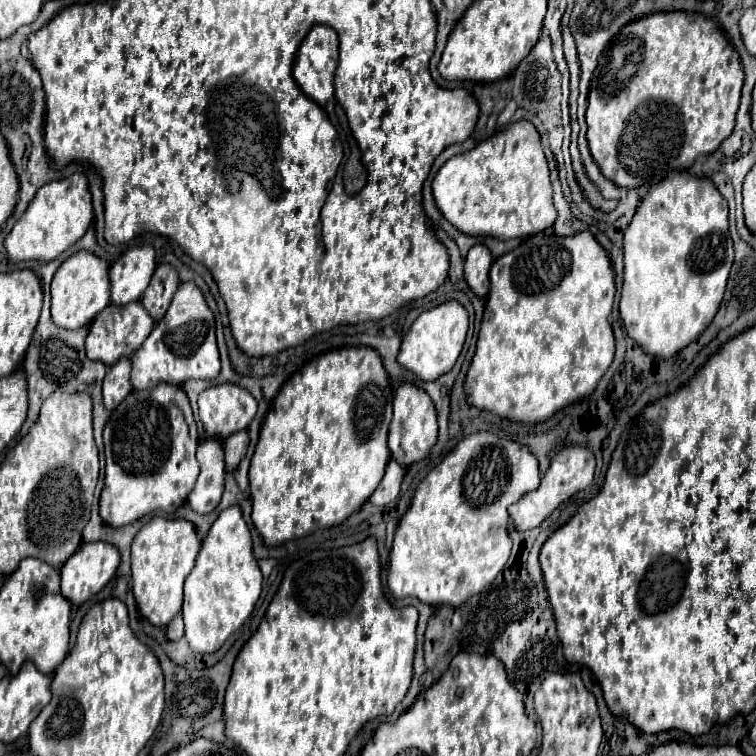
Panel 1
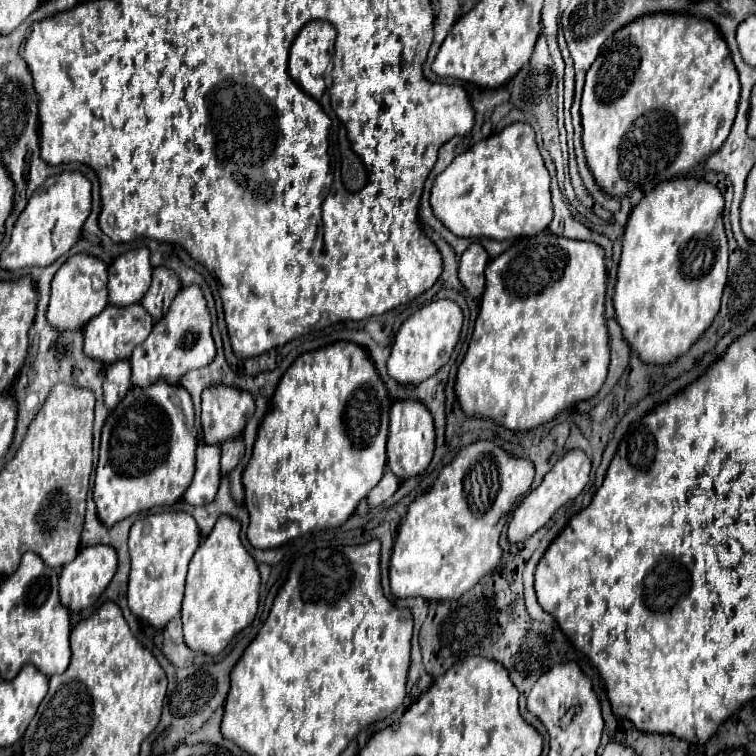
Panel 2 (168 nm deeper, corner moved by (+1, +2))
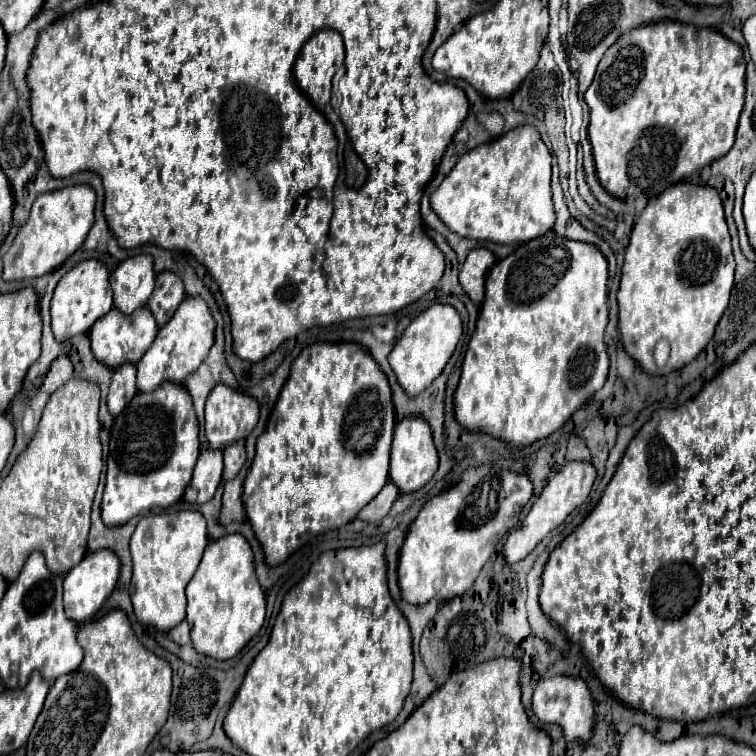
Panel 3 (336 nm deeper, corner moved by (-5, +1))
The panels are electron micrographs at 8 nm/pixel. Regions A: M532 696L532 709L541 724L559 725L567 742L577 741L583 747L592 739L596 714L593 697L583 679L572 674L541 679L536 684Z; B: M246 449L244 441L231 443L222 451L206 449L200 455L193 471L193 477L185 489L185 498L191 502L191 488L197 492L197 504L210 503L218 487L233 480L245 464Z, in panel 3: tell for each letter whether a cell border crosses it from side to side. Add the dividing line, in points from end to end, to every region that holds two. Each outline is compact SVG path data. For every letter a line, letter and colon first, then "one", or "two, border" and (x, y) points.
A: one
B: two, border (222, 451), (223, 469), (221, 481), (223, 483)

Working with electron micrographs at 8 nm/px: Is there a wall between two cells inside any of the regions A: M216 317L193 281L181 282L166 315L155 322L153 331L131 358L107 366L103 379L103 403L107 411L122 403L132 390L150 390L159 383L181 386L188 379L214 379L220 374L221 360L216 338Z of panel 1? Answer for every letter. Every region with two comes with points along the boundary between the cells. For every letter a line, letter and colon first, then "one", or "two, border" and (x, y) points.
A: two, border (130, 358), (129, 383), (133, 389)

